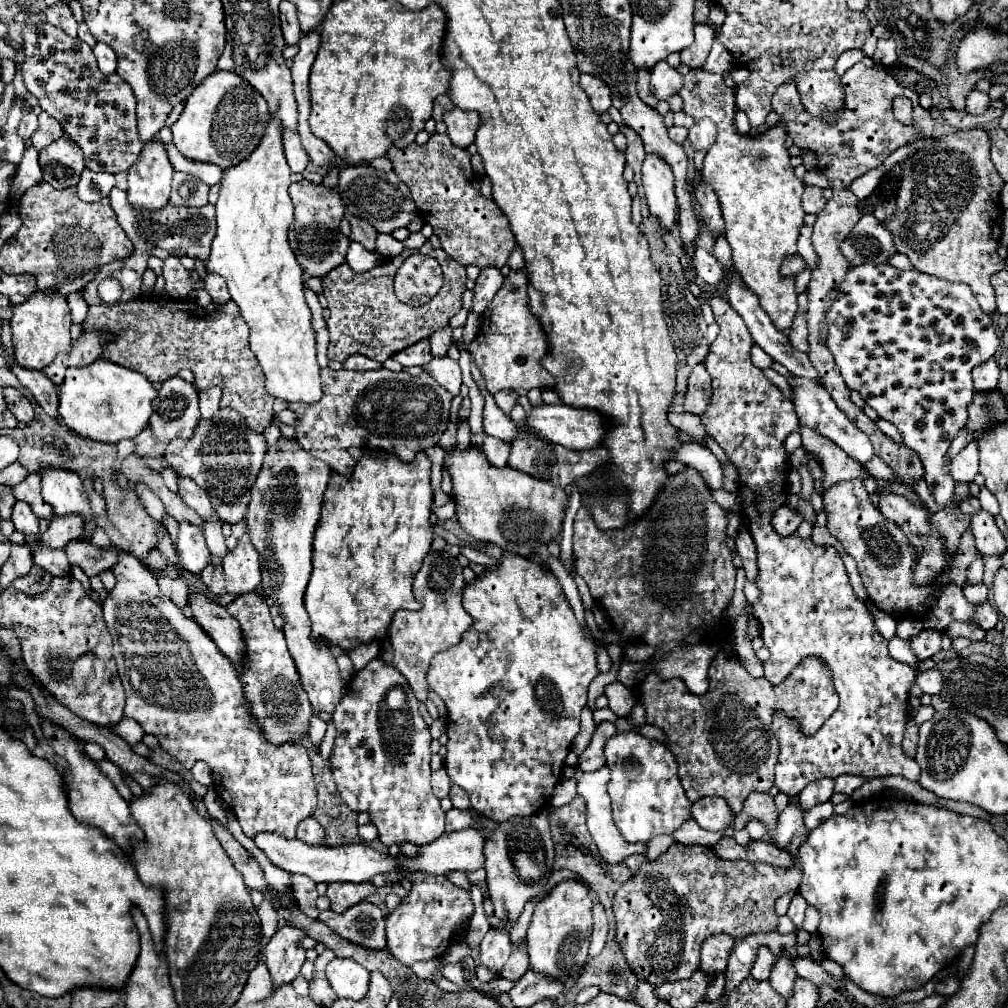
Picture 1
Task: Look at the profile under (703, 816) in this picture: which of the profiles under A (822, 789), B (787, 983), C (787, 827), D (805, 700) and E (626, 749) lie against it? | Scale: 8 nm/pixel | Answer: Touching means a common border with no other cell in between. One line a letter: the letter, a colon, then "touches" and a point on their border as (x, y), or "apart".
A: apart
B: apart
C: apart
D: touches (718, 796)
E: touches (690, 810)

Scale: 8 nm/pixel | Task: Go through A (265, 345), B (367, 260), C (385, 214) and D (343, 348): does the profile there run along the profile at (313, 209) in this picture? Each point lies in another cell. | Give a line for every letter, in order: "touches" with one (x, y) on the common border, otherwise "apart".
A: touches (292, 221)
B: touches (347, 251)
C: touches (342, 201)
D: touches (334, 268)

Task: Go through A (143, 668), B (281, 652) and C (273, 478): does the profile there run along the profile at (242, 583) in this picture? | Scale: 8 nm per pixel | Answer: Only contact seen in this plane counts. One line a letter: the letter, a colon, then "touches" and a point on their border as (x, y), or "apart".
A: apart
B: touches (246, 592)
C: touches (258, 557)

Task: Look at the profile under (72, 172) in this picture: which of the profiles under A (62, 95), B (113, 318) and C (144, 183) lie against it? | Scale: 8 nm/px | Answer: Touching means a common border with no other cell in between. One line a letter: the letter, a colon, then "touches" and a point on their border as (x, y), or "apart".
A: touches (82, 152)
B: apart
C: apart

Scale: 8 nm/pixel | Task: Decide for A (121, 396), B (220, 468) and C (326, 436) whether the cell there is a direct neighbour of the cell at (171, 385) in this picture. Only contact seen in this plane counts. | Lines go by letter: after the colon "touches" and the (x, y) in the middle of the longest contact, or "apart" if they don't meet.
A: touches (152, 409)
B: touches (188, 437)
C: apart

